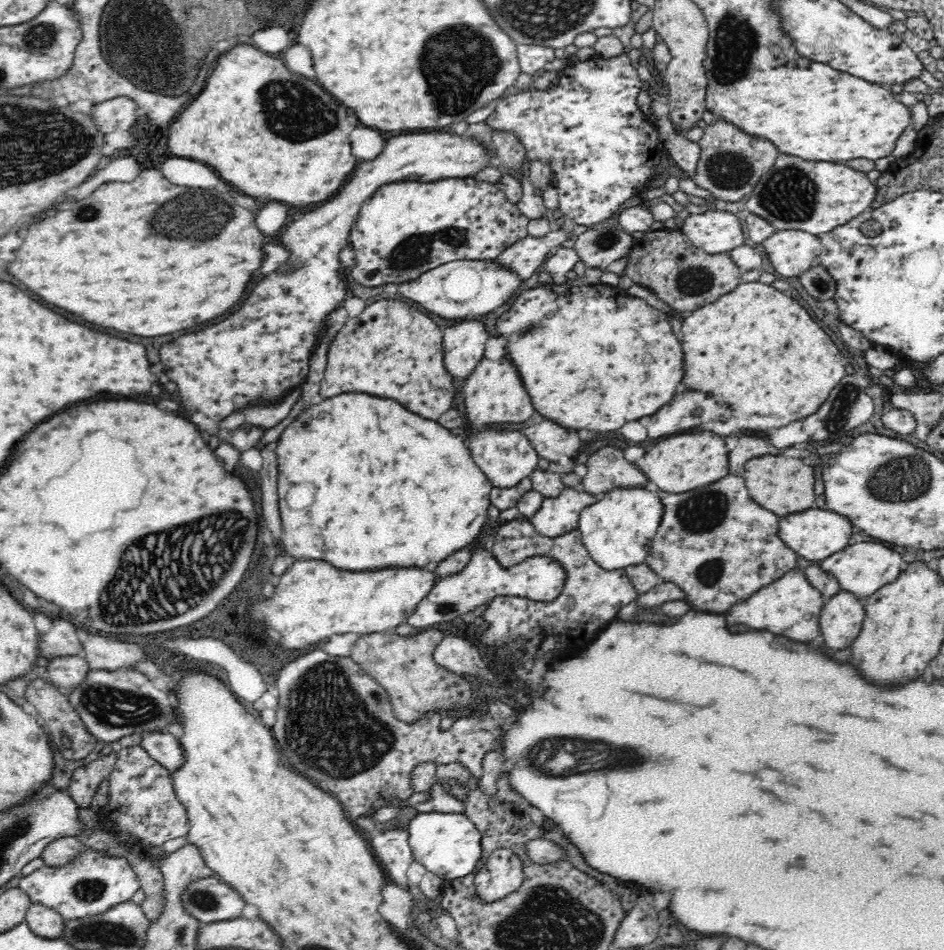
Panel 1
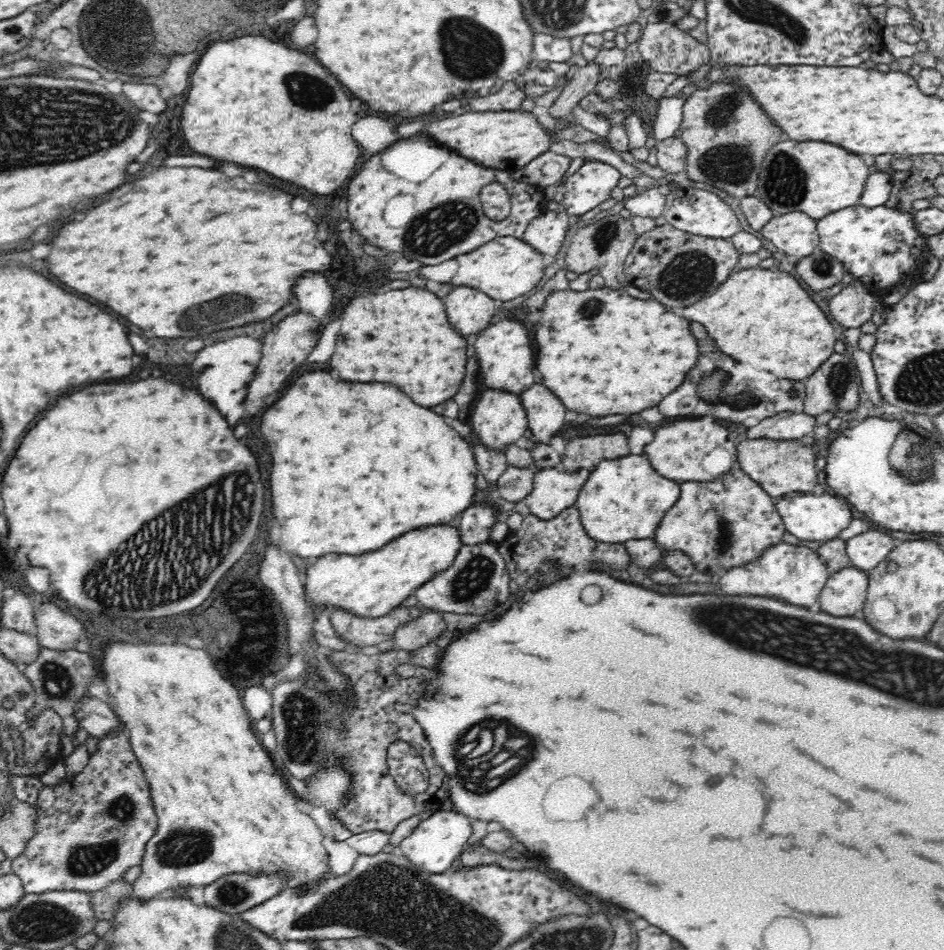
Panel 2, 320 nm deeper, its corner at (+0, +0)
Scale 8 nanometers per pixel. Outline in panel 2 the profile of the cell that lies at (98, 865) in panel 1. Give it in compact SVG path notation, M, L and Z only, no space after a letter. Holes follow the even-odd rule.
M112 730L98 736L96 750L88 754L88 763L76 776L66 776L53 787L44 786L38 792L34 816L35 834L26 847L11 860L11 870L18 876L26 893L49 890L76 890L94 892L110 882L118 881L122 874L140 865L146 842L155 836L156 813L145 774L132 751L124 730Z

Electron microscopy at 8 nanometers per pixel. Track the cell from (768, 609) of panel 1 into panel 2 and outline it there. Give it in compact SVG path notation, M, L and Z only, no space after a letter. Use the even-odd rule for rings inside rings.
M778 542L766 548L756 560L726 570L718 582L720 588L728 594L773 596L788 604L809 607L819 598L828 577L829 569L824 565L817 550L814 551L805 545Z

